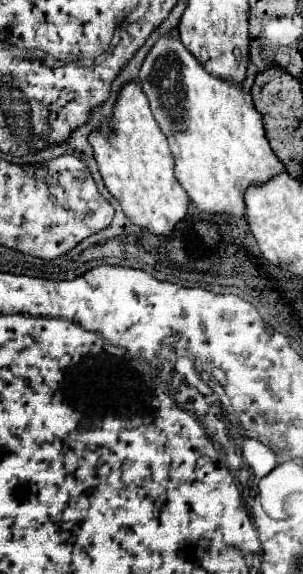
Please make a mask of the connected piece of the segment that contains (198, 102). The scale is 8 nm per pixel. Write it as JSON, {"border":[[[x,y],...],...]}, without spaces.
{"border":[[[165,35],[153,45],[153,49],[149,51],[141,67],[139,81],[141,81],[143,93],[149,99],[149,107],[153,111],[153,117],[159,129],[169,139],[169,147],[175,157],[175,177],[183,185],[191,201],[197,205],[197,209],[211,215],[243,217],[245,191],[251,185],[267,183],[275,175],[279,175],[279,171],[281,173],[285,171],[285,165],[275,157],[275,153],[269,147],[269,141],[263,131],[261,113],[253,107],[251,99],[243,95],[241,87],[231,85],[207,73],[201,67],[201,63],[183,47],[179,37]]]}

